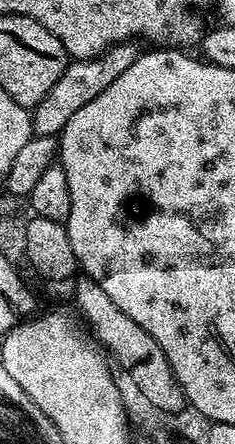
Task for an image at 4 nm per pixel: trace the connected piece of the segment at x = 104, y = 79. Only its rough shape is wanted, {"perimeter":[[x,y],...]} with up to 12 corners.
{"perimeter":[[139,43],[72,60],[31,109],[33,133],[59,137],[135,62]]}

